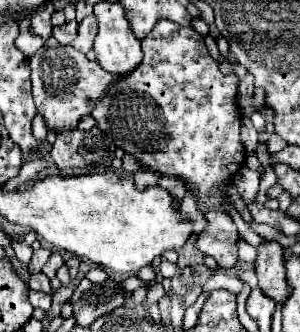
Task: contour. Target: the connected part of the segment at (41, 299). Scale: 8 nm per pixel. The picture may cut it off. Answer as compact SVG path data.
M29 292L29 300L31 300L33 308L41 308L45 312L51 308L51 296L45 292Z

